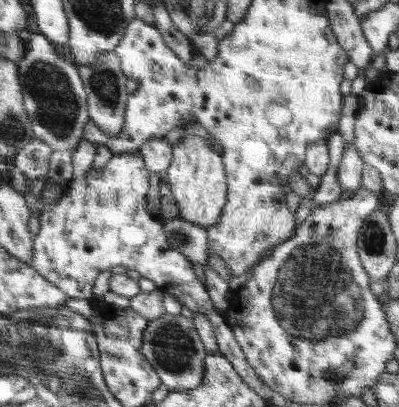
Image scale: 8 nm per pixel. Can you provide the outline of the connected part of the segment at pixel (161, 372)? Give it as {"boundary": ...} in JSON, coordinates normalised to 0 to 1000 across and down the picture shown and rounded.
{"boundary":[[[414,767],[404,781],[373,789],[358,818],[356,865],[424,961],[484,956],[504,946],[519,865],[494,821],[484,781]]]}

